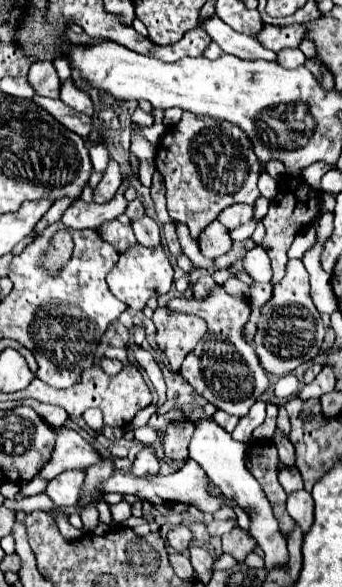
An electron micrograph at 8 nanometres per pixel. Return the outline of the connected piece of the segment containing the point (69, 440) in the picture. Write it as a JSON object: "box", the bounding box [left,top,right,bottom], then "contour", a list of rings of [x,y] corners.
{"box":[21,428,109,496],"contour":[[[59,428],[57,430],[57,444],[51,460],[31,480],[22,486],[21,494],[32,496],[43,492],[49,480],[55,474],[61,474],[63,470],[87,470],[93,464],[105,462],[109,458],[103,458],[87,440],[83,440],[75,430]]]}

